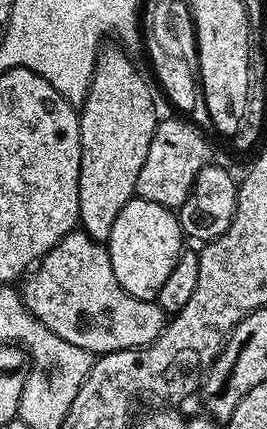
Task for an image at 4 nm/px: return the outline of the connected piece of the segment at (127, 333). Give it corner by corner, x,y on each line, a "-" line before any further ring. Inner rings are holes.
83,230
71,231
61,243
54,245
54,249
50,249
40,260
35,271
36,276
22,288
23,301
45,332
70,341
70,345
78,345
93,353
143,348
153,343
164,331
166,313
159,303
127,295
114,277
107,246
89,238

